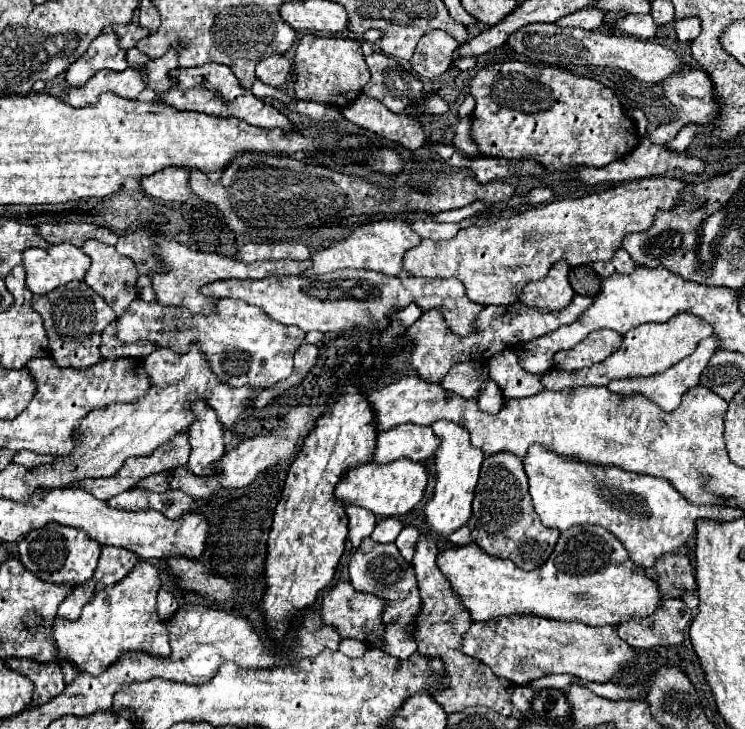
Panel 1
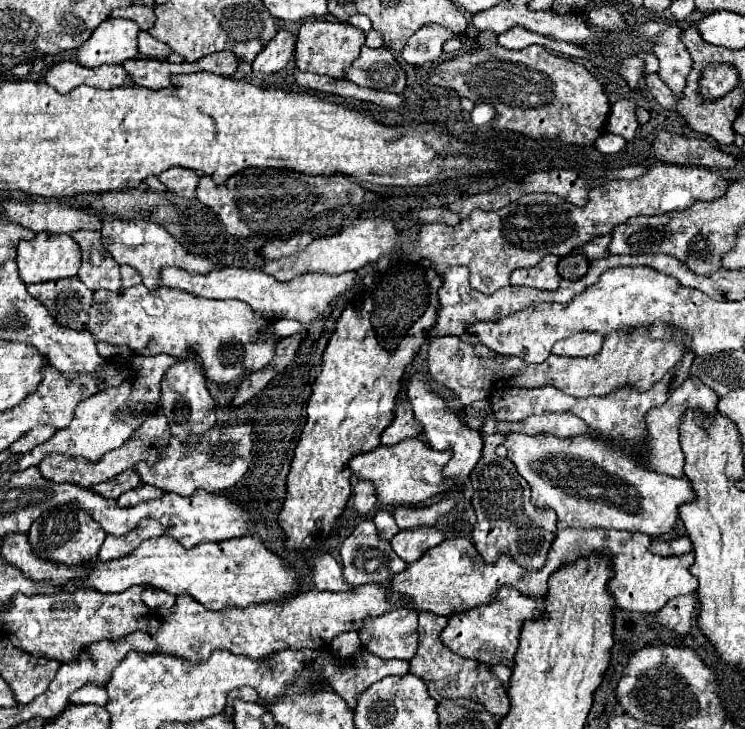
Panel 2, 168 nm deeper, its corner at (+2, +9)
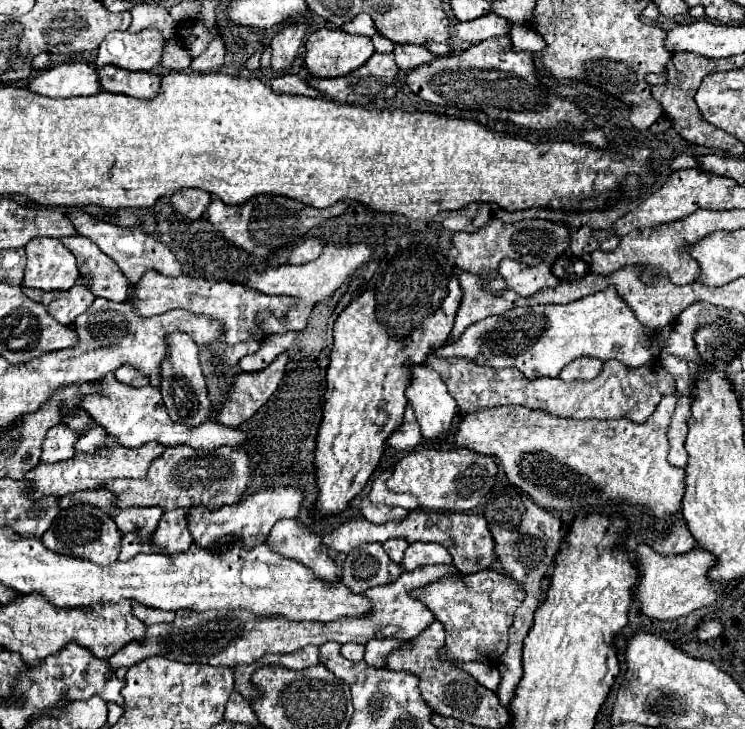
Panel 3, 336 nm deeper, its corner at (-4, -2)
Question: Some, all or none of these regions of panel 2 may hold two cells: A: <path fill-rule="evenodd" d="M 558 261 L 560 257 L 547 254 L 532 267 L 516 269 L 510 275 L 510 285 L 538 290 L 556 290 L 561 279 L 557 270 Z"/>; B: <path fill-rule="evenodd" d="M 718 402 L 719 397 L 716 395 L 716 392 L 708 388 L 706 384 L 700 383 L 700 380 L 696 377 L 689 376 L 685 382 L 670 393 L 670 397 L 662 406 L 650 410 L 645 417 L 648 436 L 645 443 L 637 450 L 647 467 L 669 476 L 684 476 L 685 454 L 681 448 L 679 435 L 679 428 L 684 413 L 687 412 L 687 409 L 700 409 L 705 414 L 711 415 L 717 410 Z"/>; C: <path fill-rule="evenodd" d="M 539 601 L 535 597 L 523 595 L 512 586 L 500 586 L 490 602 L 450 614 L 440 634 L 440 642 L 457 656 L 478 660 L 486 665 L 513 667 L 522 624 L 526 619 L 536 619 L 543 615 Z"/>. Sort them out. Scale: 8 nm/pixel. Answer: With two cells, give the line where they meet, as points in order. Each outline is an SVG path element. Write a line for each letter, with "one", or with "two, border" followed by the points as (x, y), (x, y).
A: one
B: one
C: one

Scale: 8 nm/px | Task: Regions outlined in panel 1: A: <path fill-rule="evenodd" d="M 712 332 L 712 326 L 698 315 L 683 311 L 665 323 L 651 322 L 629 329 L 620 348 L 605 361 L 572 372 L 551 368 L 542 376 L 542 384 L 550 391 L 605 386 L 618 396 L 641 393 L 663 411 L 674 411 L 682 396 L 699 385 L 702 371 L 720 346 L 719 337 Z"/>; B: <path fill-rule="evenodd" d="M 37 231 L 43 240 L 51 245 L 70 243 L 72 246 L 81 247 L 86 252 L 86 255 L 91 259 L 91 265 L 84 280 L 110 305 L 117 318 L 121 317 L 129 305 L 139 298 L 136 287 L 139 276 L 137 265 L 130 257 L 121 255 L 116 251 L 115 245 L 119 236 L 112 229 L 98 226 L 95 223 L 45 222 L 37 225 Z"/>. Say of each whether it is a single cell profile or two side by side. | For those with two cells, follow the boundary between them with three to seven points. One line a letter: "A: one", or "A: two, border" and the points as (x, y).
A: two, border (712, 333), (702, 338), (692, 352), (662, 372), (614, 378), (604, 385)
B: two, border (80, 246), (90, 239), (100, 240), (114, 246)

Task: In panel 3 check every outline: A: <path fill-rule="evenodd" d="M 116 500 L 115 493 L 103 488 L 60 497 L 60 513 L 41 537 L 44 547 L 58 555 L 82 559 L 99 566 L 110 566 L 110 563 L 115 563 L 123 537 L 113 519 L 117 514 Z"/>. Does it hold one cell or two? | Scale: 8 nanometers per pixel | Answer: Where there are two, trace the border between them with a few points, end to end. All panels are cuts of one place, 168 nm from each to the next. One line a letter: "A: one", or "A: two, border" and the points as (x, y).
A: two, border (61, 510), (67, 506), (89, 503), (113, 517)

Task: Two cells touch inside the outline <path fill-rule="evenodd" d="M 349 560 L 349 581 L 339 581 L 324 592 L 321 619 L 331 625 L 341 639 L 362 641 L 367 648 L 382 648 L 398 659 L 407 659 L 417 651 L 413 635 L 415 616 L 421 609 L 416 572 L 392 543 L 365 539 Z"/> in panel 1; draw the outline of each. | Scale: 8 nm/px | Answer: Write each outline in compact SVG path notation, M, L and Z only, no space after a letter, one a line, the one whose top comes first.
M371 538L365 539L359 549L353 551L349 560L349 583L356 591L372 593L375 597L385 600L385 612L382 620L385 622L386 631L384 646L386 653L398 659L407 659L417 651L417 645L413 635L415 616L421 609L421 597L419 594L416 572L411 562L406 562L398 547L392 543L376 543Z
M339 581L336 585L328 587L324 592L324 600L321 608L321 619L325 625L331 625L340 635L341 639L362 641L367 648L381 648L384 646L386 626L382 620L385 612L385 600L375 597L372 593L356 591L349 581Z

